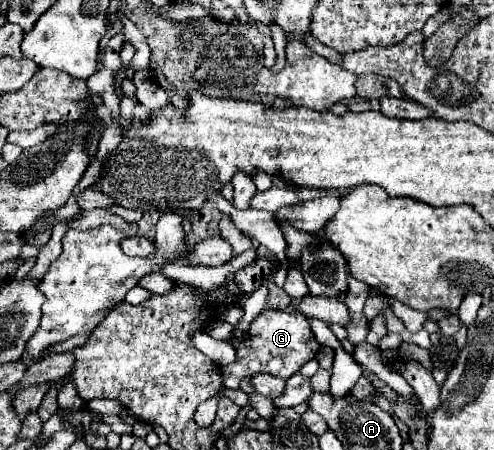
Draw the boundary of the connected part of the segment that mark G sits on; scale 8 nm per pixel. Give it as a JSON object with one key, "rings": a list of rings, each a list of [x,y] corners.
{"rings":[[[275,309],[261,311],[251,321],[251,327],[243,339],[229,337],[227,343],[231,343],[231,347],[237,351],[235,361],[221,369],[223,383],[227,389],[239,389],[245,377],[253,377],[257,373],[269,373],[281,379],[289,379],[293,373],[299,371],[301,365],[311,361],[319,349],[319,343],[311,333],[311,327],[305,315],[299,315],[295,311],[275,311]]]}

